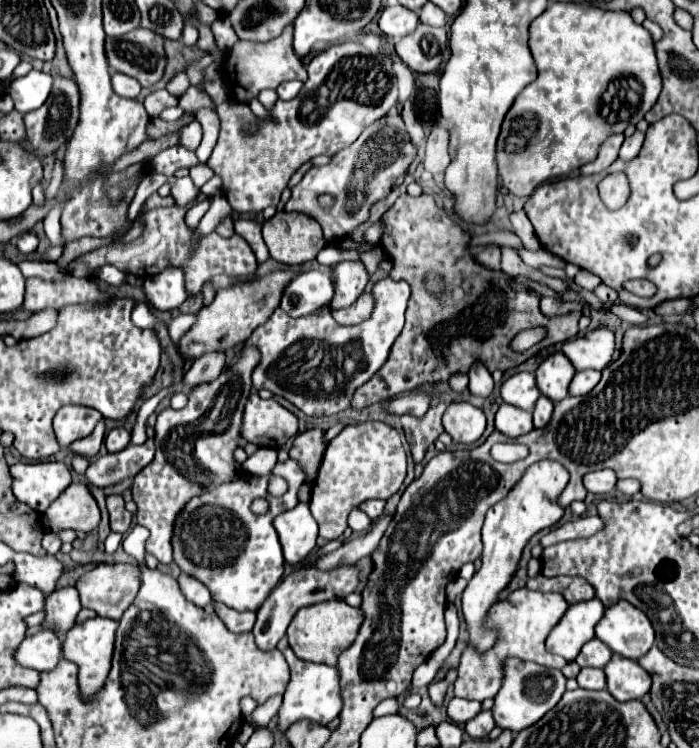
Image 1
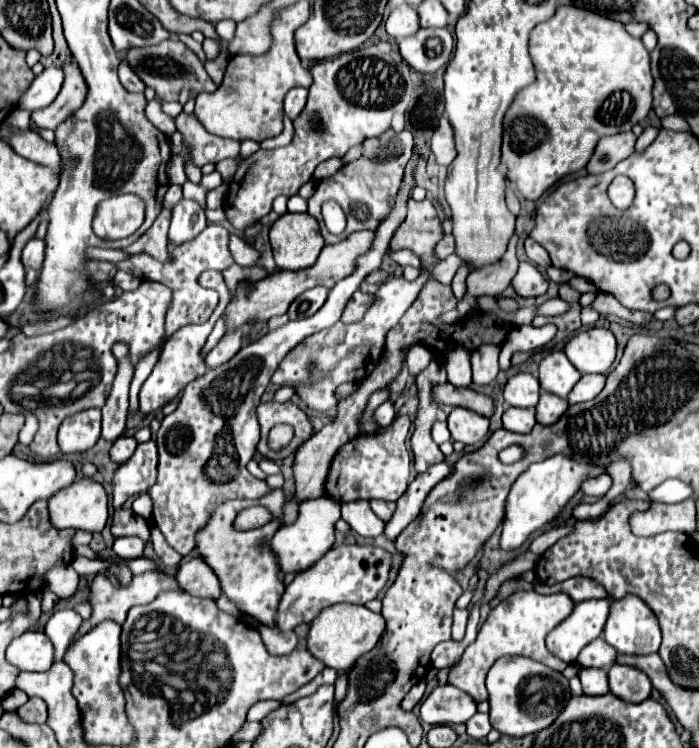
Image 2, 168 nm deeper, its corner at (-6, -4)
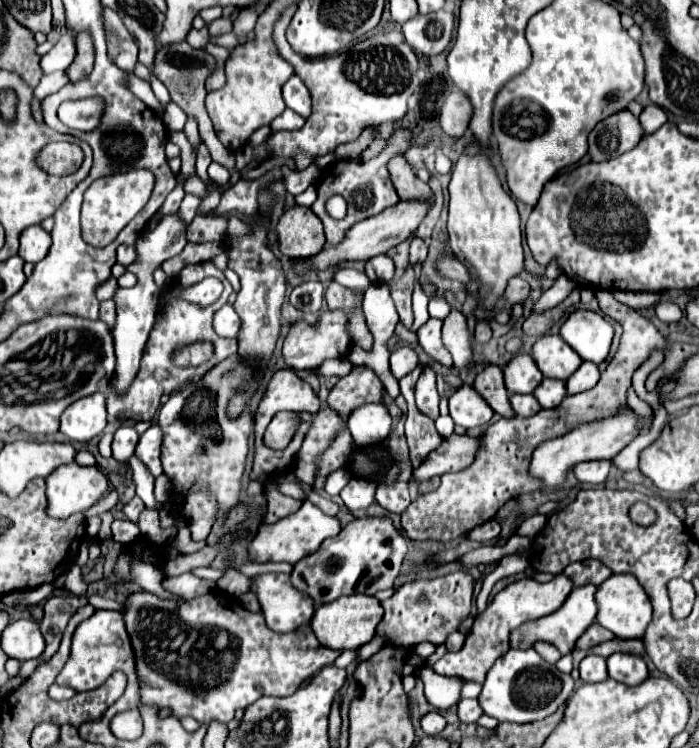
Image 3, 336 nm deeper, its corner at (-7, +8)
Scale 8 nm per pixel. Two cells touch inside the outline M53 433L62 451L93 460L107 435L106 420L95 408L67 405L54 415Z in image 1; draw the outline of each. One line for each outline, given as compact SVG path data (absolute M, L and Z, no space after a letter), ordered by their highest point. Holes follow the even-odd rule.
M67 405L59 409L53 418L53 433L62 451L89 436L102 418L98 410L89 406Z
M102 418L96 423L94 431L92 431L89 436L86 436L86 438L72 443L68 452L93 460L100 451L103 441L105 441L105 435L107 435L106 420Z

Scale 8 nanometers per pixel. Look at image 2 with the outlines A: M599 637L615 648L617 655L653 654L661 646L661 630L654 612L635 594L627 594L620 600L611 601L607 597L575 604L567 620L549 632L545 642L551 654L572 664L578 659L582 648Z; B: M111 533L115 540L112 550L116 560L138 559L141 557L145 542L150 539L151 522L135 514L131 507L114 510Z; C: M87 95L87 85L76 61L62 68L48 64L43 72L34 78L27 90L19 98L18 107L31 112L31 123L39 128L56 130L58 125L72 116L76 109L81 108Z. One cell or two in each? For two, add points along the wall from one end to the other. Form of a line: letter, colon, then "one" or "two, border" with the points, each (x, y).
A: two, border (611, 601), (606, 621), (600, 634), (601, 636)
B: two, border (115, 538), (123, 535), (134, 535), (144, 543)
C: two, border (62, 68), (63, 79), (58, 93), (48, 105), (31, 112)

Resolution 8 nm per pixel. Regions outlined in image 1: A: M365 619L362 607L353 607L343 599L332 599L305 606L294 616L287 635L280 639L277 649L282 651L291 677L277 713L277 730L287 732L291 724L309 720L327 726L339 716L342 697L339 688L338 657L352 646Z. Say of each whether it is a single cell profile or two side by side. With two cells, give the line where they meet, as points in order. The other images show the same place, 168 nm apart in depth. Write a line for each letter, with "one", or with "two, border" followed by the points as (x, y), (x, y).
A: two, border (286, 636), (289, 647), (302, 659), (336, 665)

